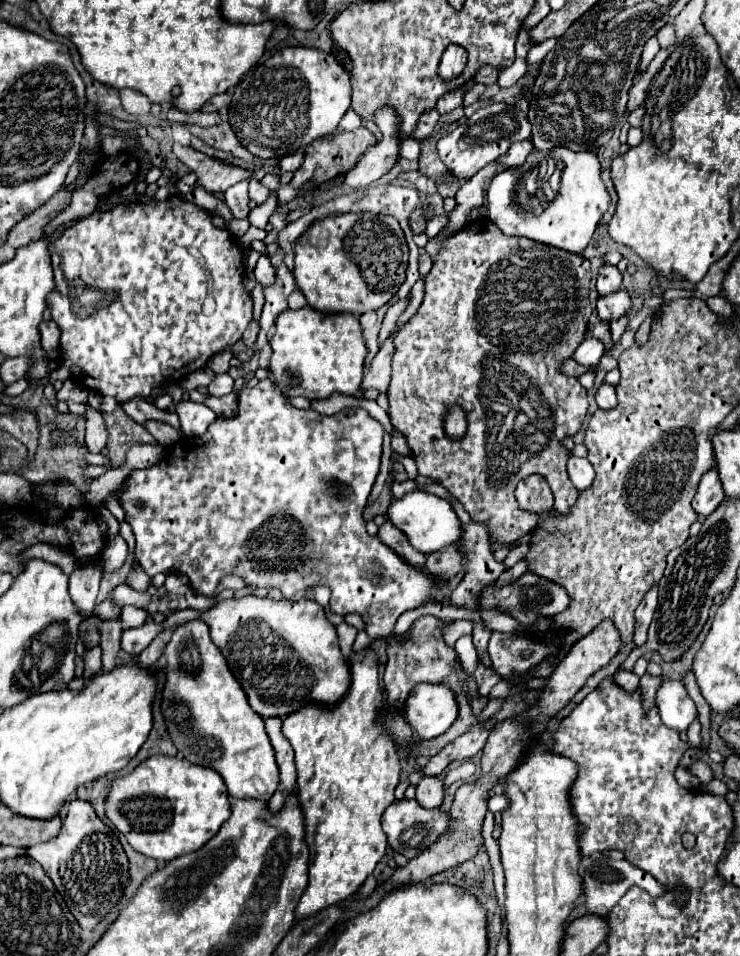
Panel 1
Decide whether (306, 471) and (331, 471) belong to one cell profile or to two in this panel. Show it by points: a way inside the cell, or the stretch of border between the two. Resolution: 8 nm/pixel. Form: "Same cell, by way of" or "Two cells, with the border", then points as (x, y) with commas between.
Same cell, by way of (319, 473)

